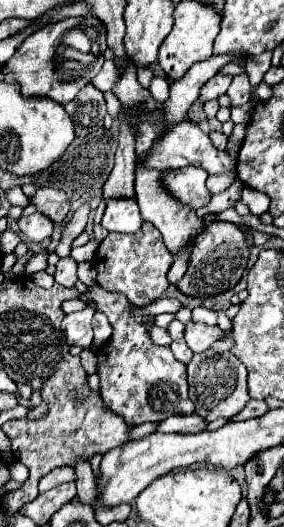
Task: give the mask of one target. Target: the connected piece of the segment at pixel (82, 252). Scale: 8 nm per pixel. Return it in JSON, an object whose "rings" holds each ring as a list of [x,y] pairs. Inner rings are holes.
{"rings":[[[85,244],[85,246],[73,248],[73,250],[71,250],[71,258],[75,258],[77,262],[81,262],[81,260],[89,260],[89,258],[95,256],[95,250],[97,250],[95,244]]]}

